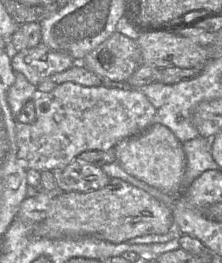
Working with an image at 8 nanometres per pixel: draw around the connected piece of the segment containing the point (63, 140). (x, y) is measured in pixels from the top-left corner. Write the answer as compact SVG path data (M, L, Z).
M65 82L50 92L37 90L34 97L35 121L31 124L16 123L17 157L20 166L41 171L53 171L65 166L85 151L106 151L127 138L139 135L152 124L156 113L155 107L147 96L137 89L117 87L86 87L74 82Z

